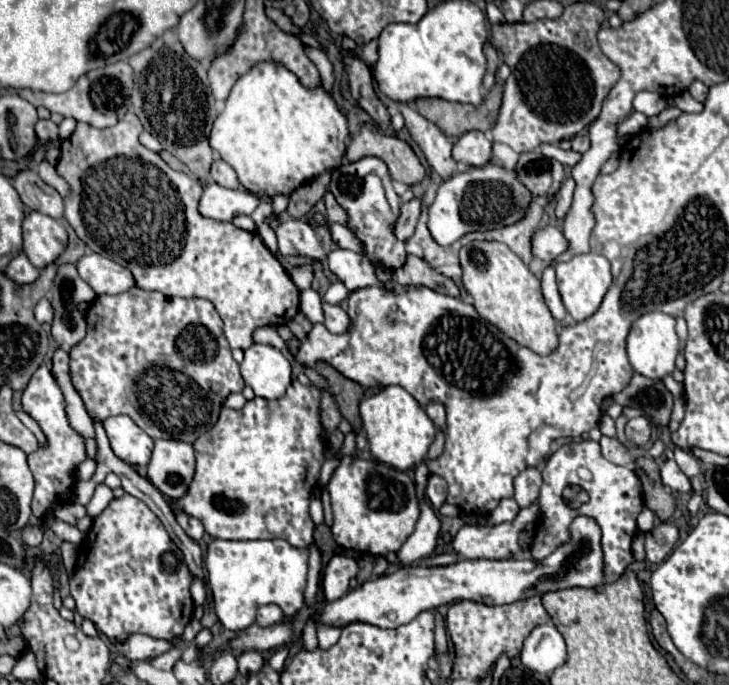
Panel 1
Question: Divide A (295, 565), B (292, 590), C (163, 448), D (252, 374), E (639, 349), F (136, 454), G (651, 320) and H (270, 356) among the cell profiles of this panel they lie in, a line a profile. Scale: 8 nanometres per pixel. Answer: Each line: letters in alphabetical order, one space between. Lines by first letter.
A B
C
D H
E G
F

